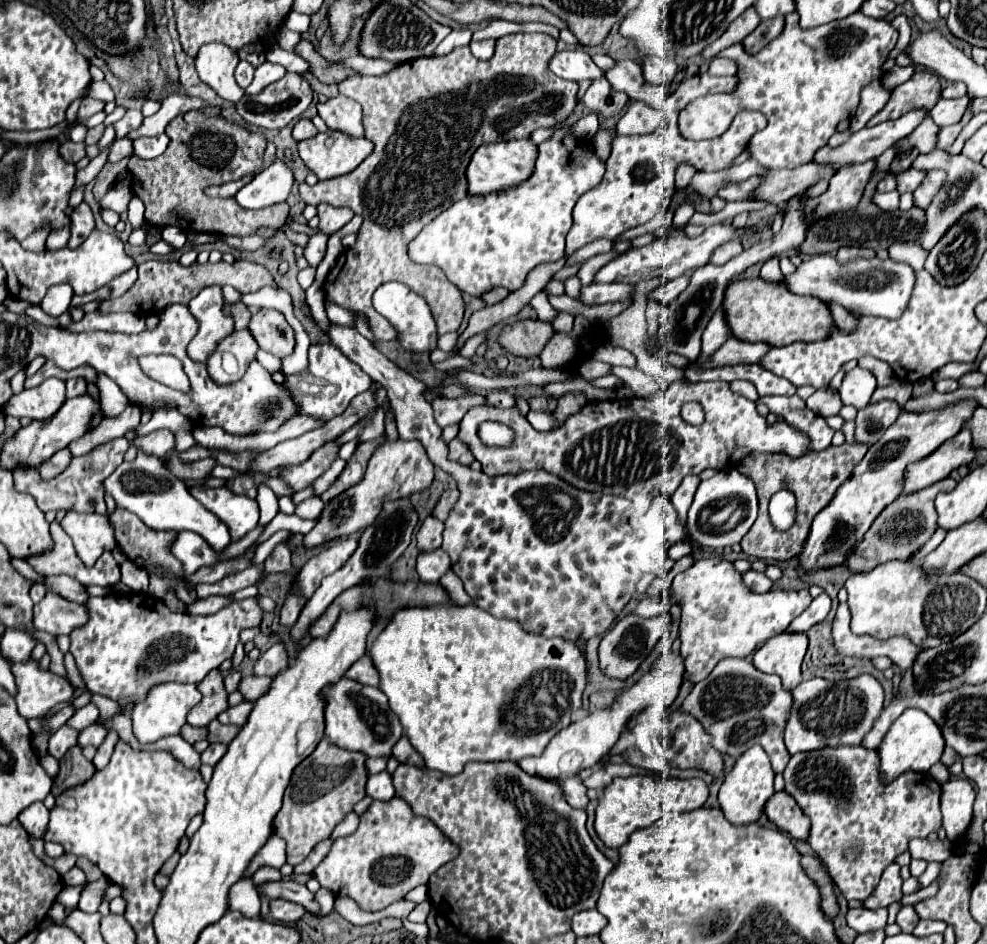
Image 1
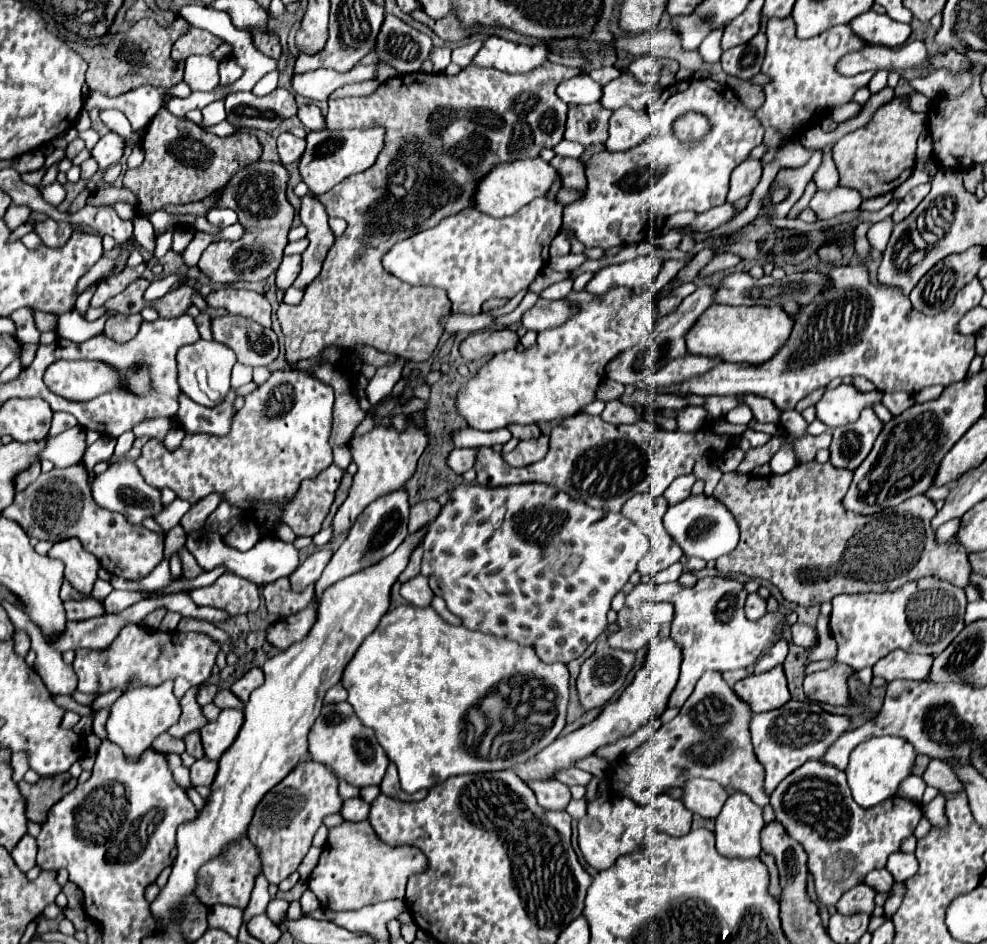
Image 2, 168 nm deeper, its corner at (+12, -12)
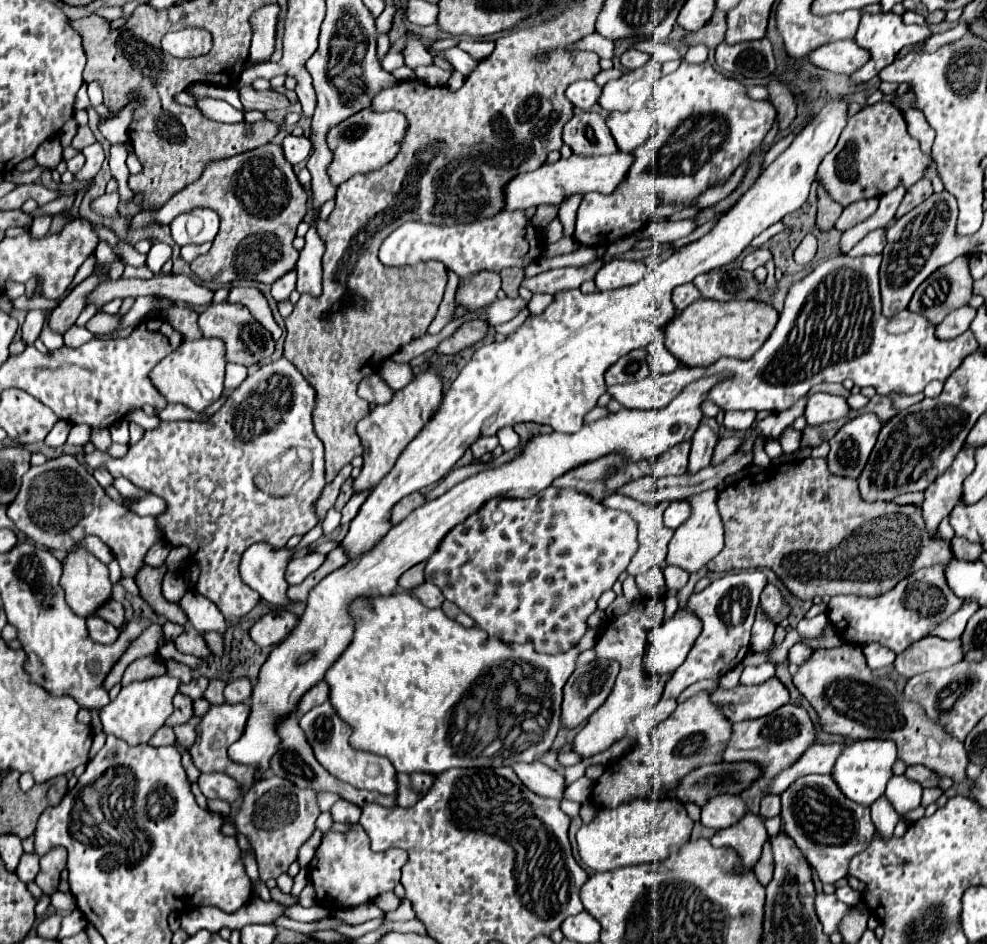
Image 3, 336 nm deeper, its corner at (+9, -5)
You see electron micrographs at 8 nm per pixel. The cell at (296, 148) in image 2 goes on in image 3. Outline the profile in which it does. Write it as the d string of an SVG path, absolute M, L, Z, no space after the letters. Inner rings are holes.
M288 135L286 139L284 139L284 143L282 143L282 149L284 149L284 157L292 163L292 165L296 165L296 163L302 163L308 155L310 155L310 151L312 151L312 143L310 143L310 139L308 137L296 137L296 135Z

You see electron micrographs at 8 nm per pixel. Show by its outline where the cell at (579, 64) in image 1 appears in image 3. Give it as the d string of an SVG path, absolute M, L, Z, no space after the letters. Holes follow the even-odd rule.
M594 79L590 81L574 81L568 89L566 89L566 97L572 101L574 107L578 109L590 109L596 105L598 97L602 93L602 87L596 85Z

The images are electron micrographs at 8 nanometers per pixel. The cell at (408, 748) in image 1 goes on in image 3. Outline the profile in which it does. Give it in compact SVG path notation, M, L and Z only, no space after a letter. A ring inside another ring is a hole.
M398 773L396 775L396 783L398 783L396 803L400 807L408 807L408 805L416 803L430 789L432 781L434 781L434 775L430 775L430 773L412 773L412 775Z

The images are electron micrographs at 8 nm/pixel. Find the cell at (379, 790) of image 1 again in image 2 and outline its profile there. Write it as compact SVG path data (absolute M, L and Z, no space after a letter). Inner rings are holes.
M351 798L351 800L345 800L343 806L341 806L341 812L343 820L349 820L349 822L363 822L367 820L369 816L369 804L359 800L359 798Z

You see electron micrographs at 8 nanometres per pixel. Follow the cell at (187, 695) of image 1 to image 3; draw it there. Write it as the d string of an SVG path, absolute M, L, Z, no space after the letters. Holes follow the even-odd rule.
M160 675L152 677L146 681L134 681L118 693L114 701L110 701L106 707L100 709L100 719L104 725L106 735L116 735L124 739L128 745L138 745L138 743L148 743L150 737L164 725L164 721L172 715L172 697L178 693L180 681L176 677Z

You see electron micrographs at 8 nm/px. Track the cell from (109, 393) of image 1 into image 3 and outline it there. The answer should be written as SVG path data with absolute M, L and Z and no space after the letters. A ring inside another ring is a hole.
M74 425L66 443L68 445L84 445L84 443L90 441L90 435L92 435L92 427L90 425Z

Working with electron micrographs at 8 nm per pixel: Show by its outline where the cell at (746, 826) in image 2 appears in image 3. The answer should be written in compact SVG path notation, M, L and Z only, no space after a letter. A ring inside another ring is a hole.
M744 813L744 817L738 819L734 825L720 829L712 837L712 845L734 847L742 859L742 867L752 869L760 857L760 851L766 839L768 839L768 833L762 817L756 813Z

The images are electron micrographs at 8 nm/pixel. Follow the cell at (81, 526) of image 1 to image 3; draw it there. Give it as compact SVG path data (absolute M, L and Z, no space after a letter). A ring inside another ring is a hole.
M84 547L70 551L64 561L60 585L66 593L66 603L80 617L88 617L112 595L108 567L100 563Z

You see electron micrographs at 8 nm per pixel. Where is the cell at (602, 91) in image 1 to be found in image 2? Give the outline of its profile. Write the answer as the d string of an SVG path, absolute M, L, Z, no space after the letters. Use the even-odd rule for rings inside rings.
M599 102L589 106L571 106L567 118L565 140L583 144L585 148L605 144L611 110L605 110Z

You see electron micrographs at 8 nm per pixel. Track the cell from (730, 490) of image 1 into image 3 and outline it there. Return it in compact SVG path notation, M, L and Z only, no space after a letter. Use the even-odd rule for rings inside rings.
M686 499L684 501L672 501L668 505L668 509L664 511L664 525L670 529L678 529L684 521L688 521L690 513L692 513L692 507Z

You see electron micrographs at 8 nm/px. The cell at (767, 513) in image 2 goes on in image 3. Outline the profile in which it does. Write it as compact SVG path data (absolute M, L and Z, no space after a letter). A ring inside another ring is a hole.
M788 459L750 473L746 479L720 489L718 509L726 531L724 549L708 563L708 569L724 573L732 569L768 567L798 599L842 593L876 597L888 593L900 579L922 567L946 567L954 559L950 541L926 531L922 507L898 505L894 501L860 501L856 479L832 475L826 459Z

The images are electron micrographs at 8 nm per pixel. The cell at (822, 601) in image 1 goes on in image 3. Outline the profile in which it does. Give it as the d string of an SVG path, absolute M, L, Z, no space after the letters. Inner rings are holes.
M766 661L762 665L748 665L740 677L742 685L758 685L760 681L766 681L774 675L774 663Z

